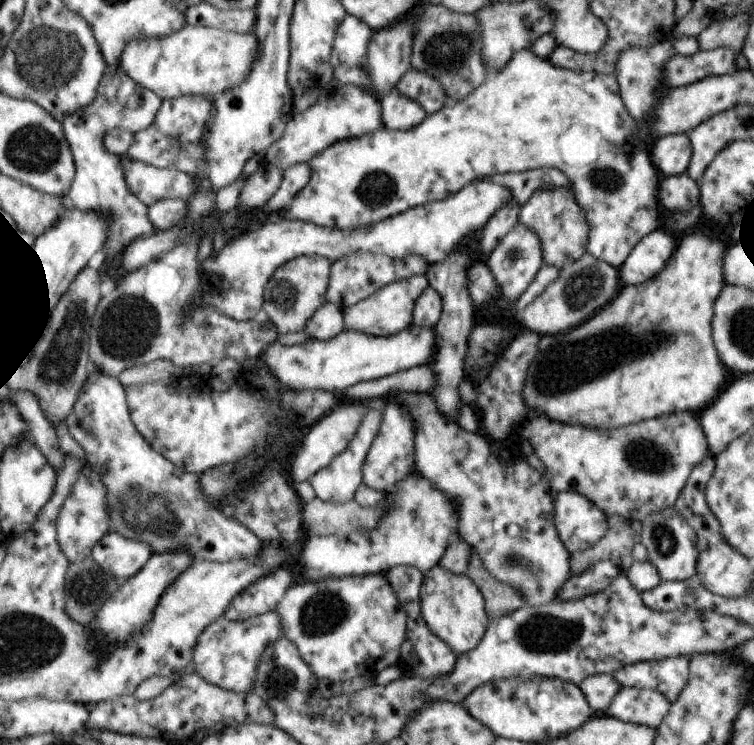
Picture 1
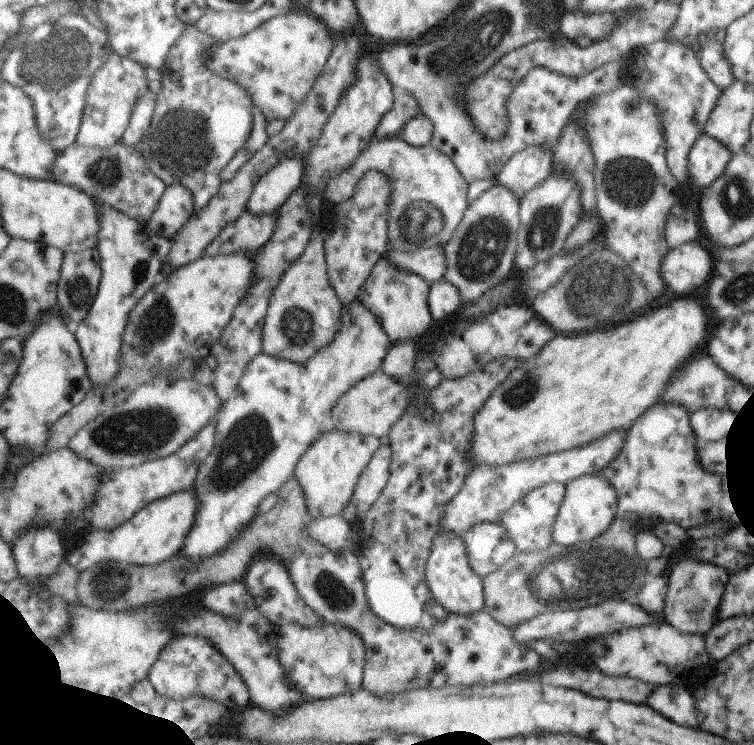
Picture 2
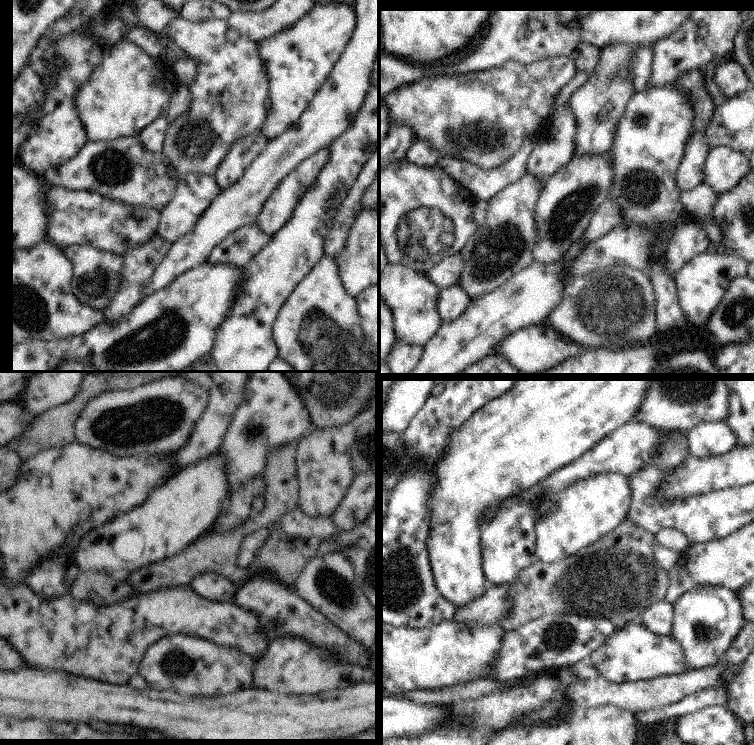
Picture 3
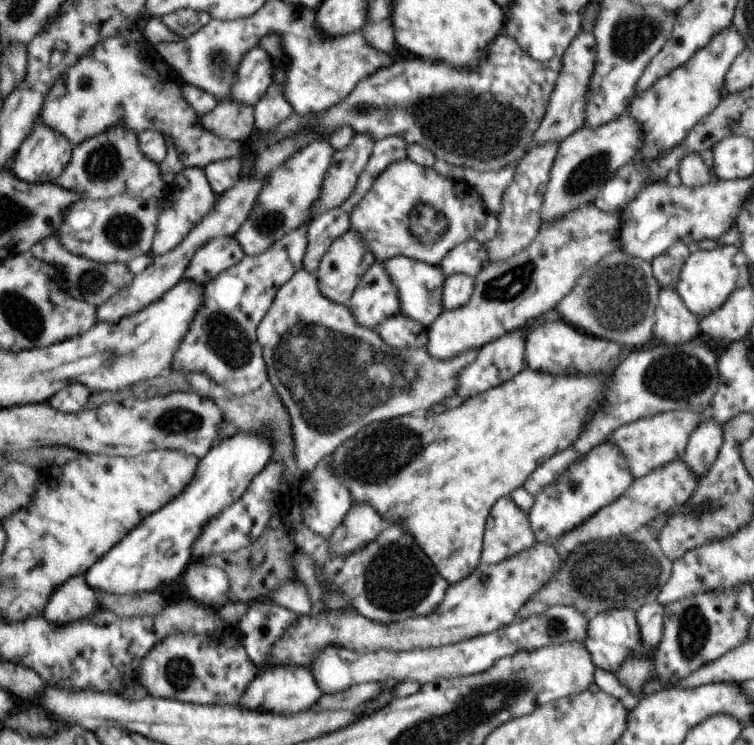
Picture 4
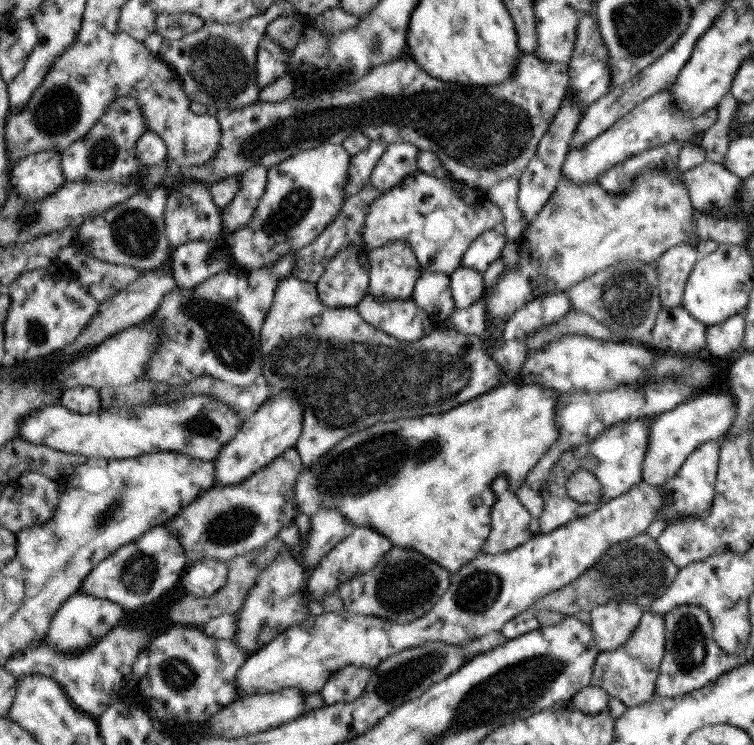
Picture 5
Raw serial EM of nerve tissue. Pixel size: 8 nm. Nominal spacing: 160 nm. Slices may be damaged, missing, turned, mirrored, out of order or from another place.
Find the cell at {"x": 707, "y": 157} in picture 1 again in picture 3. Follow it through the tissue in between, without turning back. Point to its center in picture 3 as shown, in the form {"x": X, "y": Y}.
{"x": 739, "y": 124}

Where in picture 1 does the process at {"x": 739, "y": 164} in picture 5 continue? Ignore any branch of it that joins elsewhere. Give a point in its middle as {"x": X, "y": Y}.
{"x": 671, "y": 153}

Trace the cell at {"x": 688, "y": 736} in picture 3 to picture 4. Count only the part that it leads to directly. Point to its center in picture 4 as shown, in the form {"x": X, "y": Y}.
{"x": 707, "y": 742}

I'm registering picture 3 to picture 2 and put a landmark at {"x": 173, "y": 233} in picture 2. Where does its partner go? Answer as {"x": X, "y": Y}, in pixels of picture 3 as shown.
{"x": 185, "y": 230}

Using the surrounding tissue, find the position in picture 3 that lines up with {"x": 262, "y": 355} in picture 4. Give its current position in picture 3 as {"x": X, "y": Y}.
{"x": 274, "y": 352}

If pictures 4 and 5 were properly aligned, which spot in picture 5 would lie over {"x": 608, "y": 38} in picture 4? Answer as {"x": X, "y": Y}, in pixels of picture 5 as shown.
{"x": 608, "y": 38}

